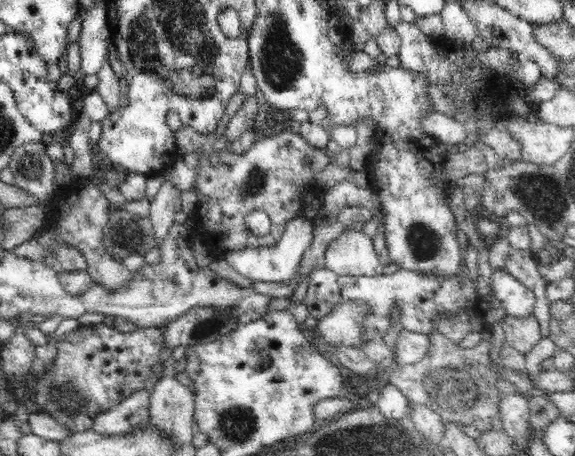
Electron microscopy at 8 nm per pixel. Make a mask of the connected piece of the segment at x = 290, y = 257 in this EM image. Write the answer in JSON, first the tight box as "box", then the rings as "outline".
{"box":[223,216,314,283],"outline":[[[299,216],[288,221],[283,235],[279,237],[275,245],[231,250],[223,258],[235,271],[247,278],[274,281],[275,283],[289,283],[299,273],[299,263],[301,263],[305,251],[309,249],[313,236],[314,223],[303,216]]]}

